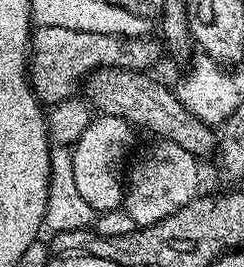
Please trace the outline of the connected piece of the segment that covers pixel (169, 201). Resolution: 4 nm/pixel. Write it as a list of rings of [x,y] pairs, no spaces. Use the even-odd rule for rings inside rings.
[[[153,140],[129,164],[122,207],[138,227],[150,227],[197,198],[200,177],[197,158],[170,140]]]

